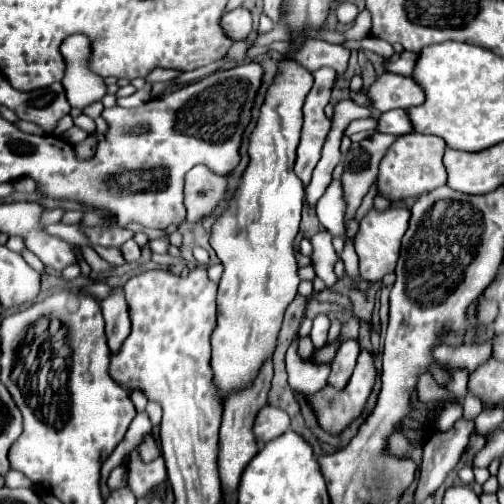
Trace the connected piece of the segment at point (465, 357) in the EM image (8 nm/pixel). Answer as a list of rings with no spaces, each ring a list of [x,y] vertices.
[[[465,343],[461,347],[447,347],[447,345],[437,345],[433,355],[441,365],[449,367],[465,367],[469,373],[479,367],[479,363],[491,353],[491,343],[483,343],[481,347],[475,347],[471,343]]]

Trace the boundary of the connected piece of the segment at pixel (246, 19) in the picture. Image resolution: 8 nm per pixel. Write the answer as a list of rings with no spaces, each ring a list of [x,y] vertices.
[[[245,7],[233,9],[233,11],[229,11],[229,13],[223,15],[221,27],[225,29],[227,37],[231,37],[233,41],[237,41],[237,39],[247,39],[249,33],[253,31],[251,13],[249,13]]]

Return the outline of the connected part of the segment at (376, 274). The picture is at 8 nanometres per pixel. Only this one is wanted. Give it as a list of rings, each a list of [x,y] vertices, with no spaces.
[[[389,207],[385,211],[369,209],[369,213],[361,219],[359,235],[355,237],[355,251],[359,255],[359,269],[365,281],[379,281],[383,275],[395,271],[395,263],[399,257],[399,243],[407,231],[409,217],[411,217],[409,209]]]

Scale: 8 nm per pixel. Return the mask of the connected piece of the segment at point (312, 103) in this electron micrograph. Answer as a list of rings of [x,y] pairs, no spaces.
[[[323,67],[312,74],[314,83],[302,108],[301,143],[297,147],[295,161],[295,173],[303,185],[309,185],[311,173],[321,159],[321,145],[325,143],[331,129],[331,121],[326,117],[324,108],[330,101],[337,76],[336,71],[330,67]]]

